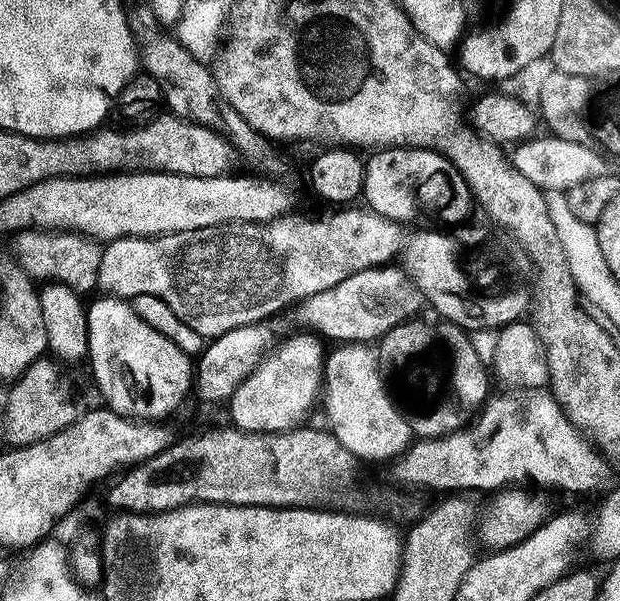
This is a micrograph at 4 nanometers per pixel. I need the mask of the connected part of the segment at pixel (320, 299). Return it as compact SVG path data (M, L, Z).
M377 266L363 269L362 272L357 272L353 269L348 272L349 275L343 276L338 283L333 283L330 287L322 286L311 297L301 300L300 303L292 308L293 319L301 326L298 328L312 329L325 341L338 339L336 342L341 345L350 343L369 345L374 341L381 340L391 329L408 324L410 320L417 317L412 317L412 315L420 313L421 303L423 307L423 296L408 271L400 266L397 266L398 268L395 266Z

